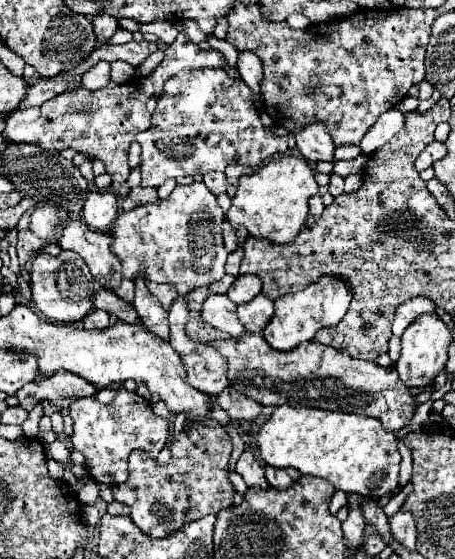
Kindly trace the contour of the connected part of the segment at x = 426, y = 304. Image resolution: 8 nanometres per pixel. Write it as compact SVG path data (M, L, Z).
M414 298L414 300L400 304L396 310L396 318L392 322L392 334L402 336L402 332L414 322L414 318L424 312L436 312L434 302L428 298Z

